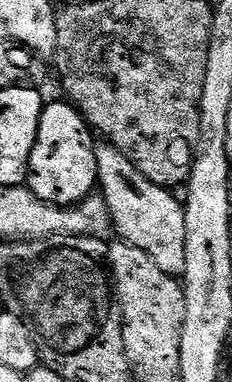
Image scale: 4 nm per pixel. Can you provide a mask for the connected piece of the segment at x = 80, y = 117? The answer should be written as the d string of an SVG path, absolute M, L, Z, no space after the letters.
M49 100L40 116L38 135L28 160L26 187L48 205L67 207L93 196L98 185L98 163L96 145L92 141L94 133L84 114L67 100L59 100Z

